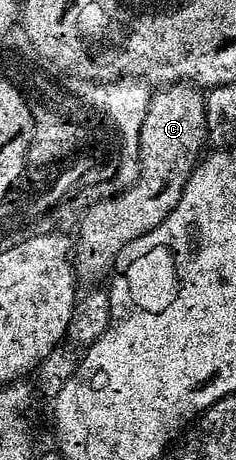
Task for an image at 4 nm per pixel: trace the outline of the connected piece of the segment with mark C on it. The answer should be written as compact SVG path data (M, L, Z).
M176 82L155 89L150 96L143 123L139 128L138 179L128 187L111 193L111 198L91 201L89 214L76 226L78 239L72 242L72 265L74 277L79 283L98 284L111 273L116 256L128 243L159 226L174 210L178 194L162 194L178 165L193 150L202 146L202 137L207 137L206 100L203 91L193 84Z

